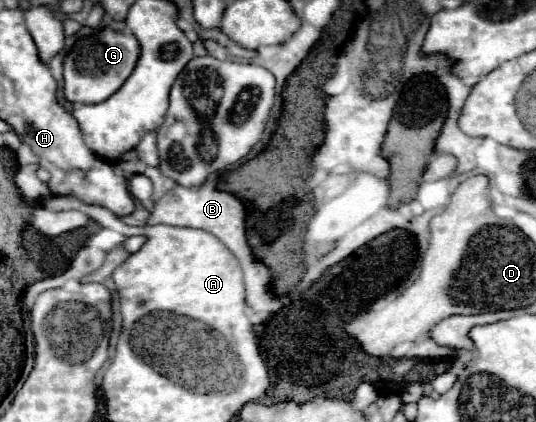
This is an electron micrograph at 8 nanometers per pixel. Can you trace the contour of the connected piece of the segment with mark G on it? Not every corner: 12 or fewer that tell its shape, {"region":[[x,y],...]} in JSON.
{"region":[[133,34],[79,40],[63,64],[65,98],[107,100],[141,56]]}

